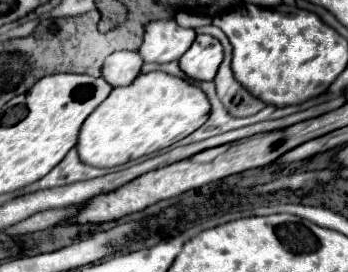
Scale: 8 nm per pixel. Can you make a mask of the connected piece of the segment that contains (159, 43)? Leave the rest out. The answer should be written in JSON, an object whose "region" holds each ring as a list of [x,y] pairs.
{"region":[[[173,19],[153,21],[145,27],[145,37],[139,55],[145,61],[153,61],[153,63],[177,61],[191,47],[193,39],[195,39],[195,31],[179,27]]]}

